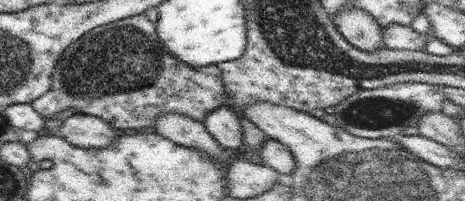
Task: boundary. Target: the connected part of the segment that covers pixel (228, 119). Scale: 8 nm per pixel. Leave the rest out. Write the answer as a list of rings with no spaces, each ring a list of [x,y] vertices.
[[[221,106],[203,122],[207,131],[224,148],[239,148],[243,144],[243,125],[235,109]]]

